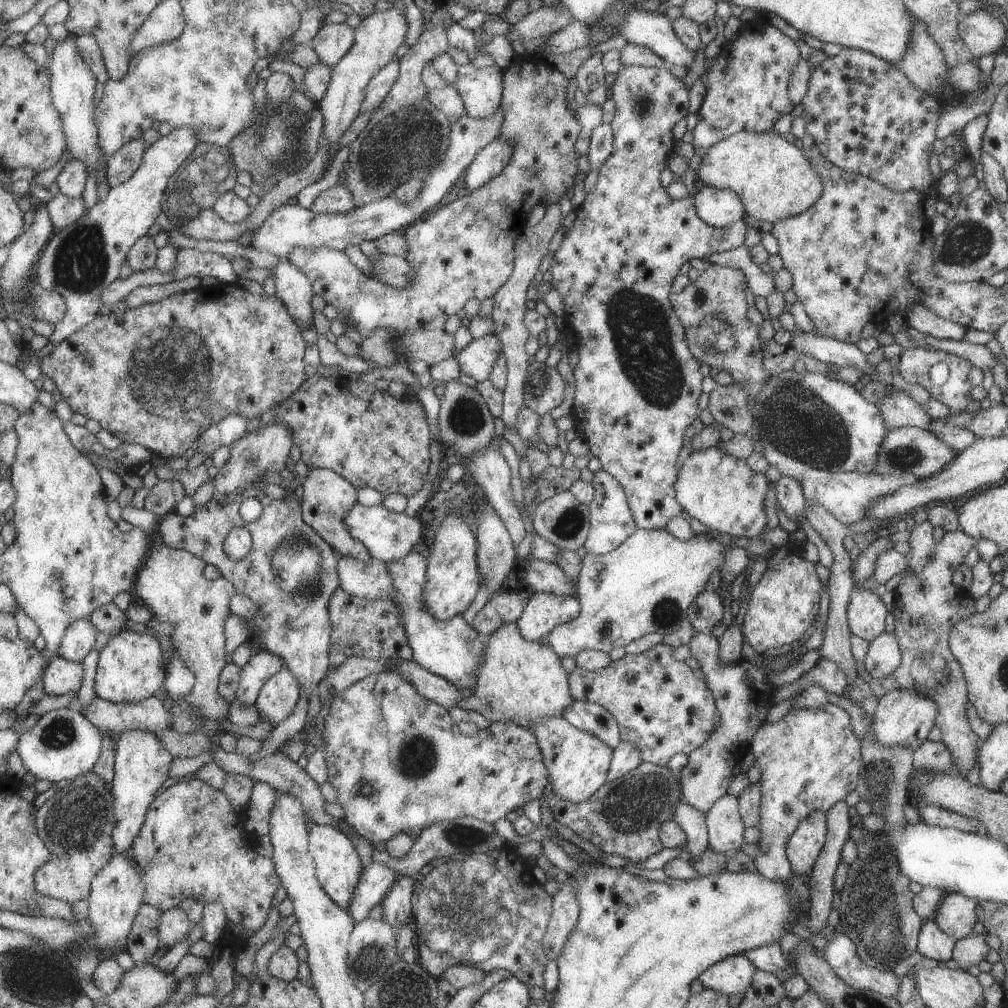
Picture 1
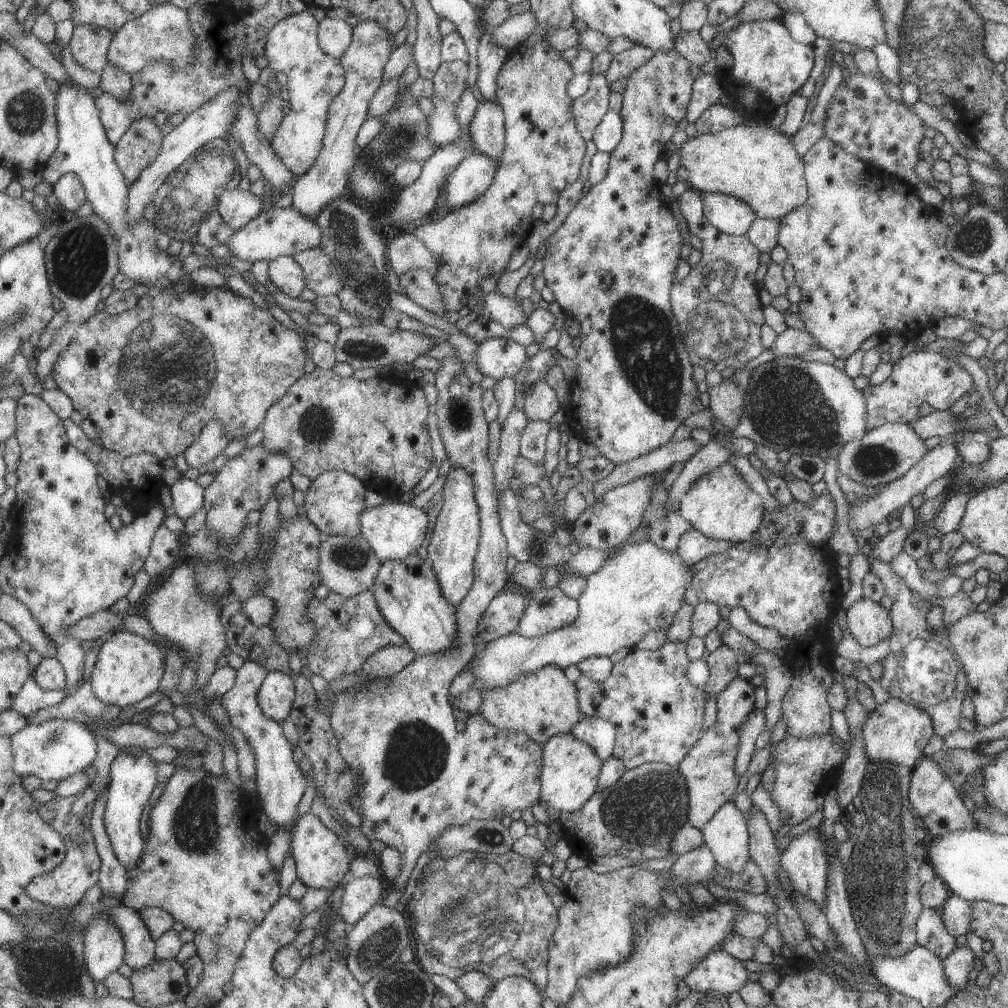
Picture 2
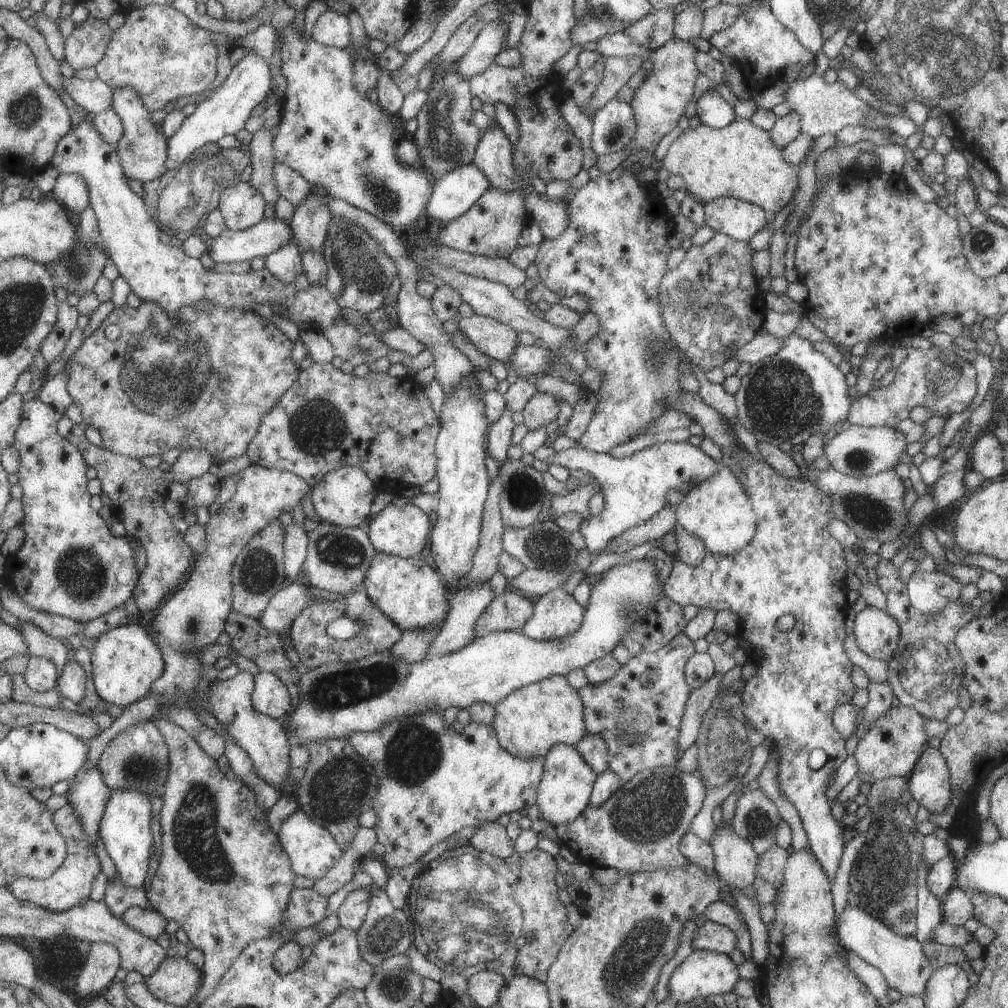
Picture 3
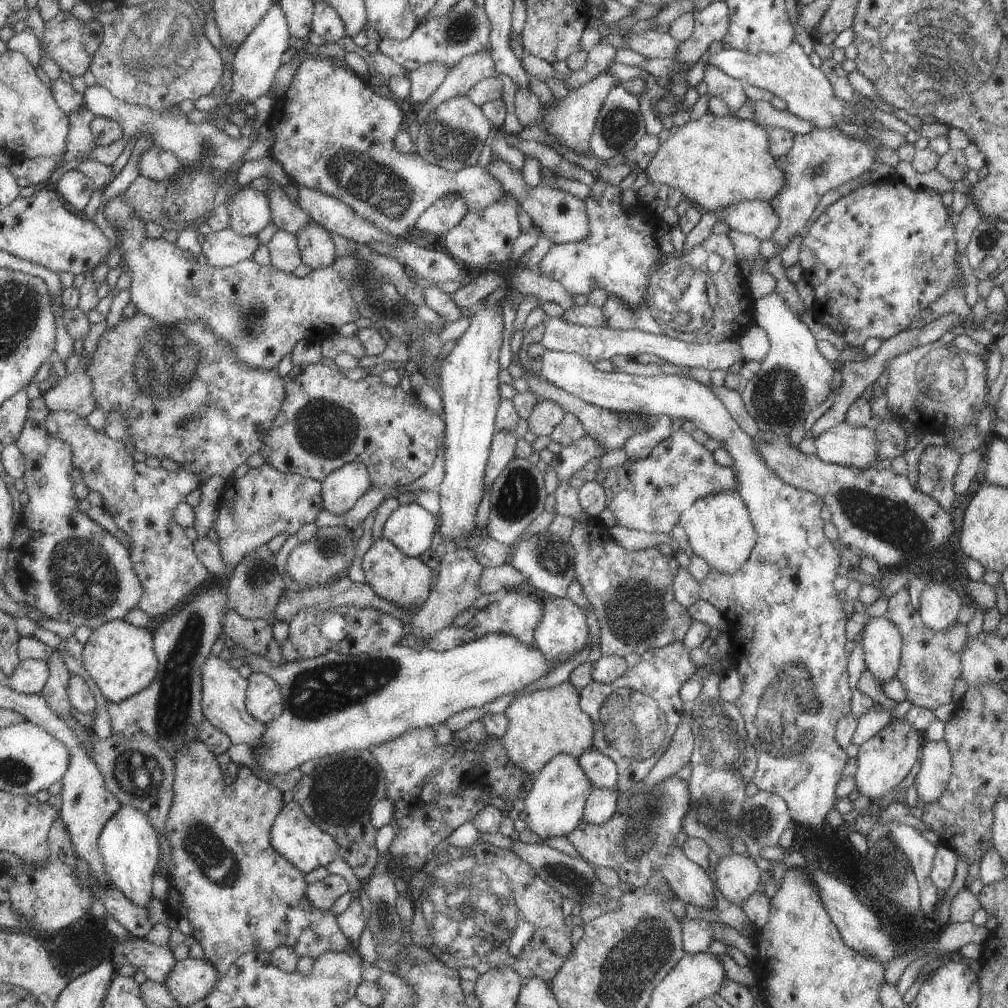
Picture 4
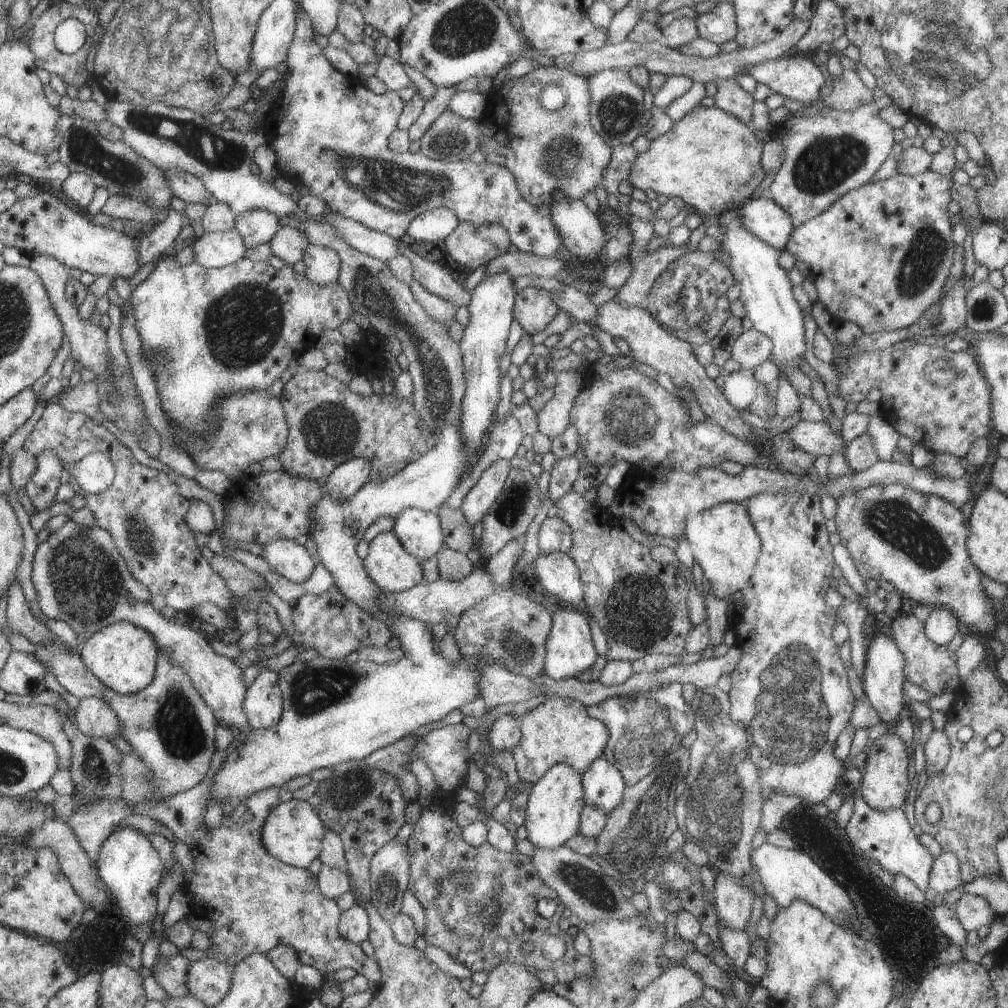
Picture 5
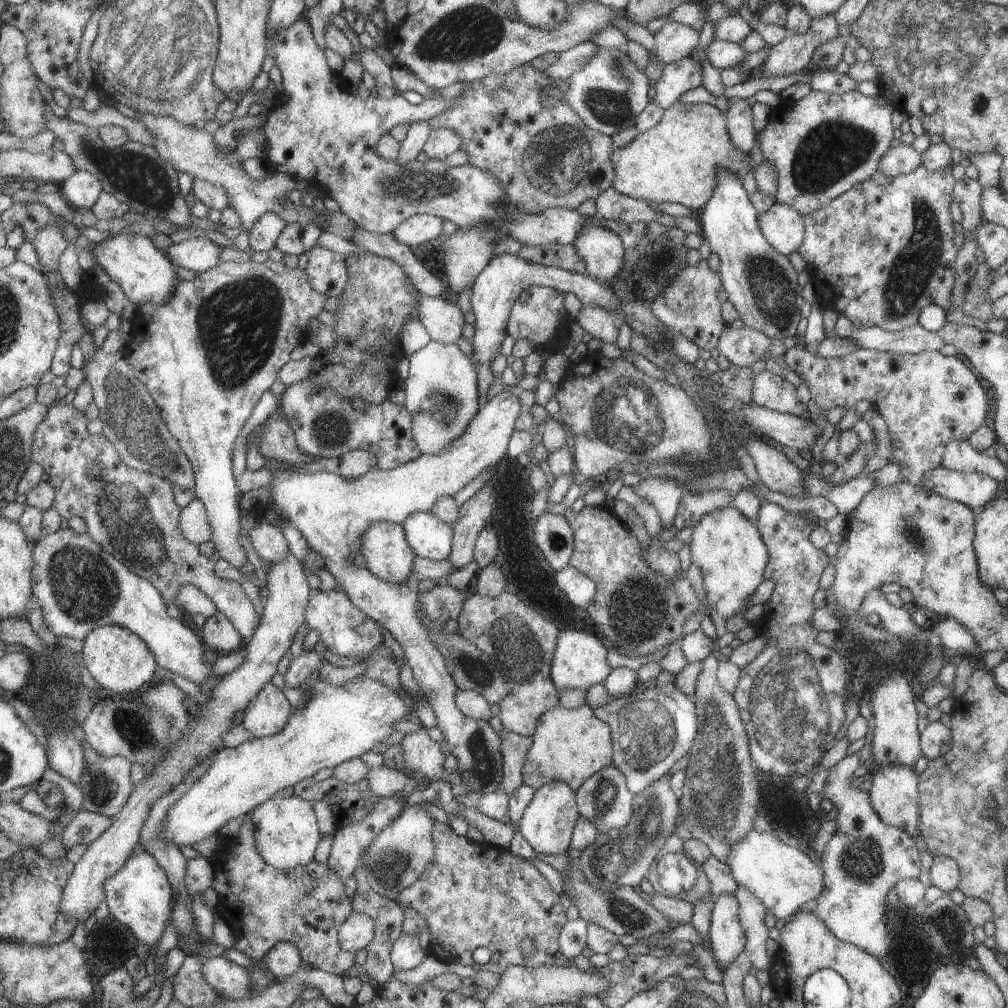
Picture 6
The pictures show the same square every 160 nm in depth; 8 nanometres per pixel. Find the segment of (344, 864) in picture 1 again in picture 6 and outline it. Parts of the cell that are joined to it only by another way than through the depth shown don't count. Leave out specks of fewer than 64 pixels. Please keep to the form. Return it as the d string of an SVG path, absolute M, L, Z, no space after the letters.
M276 793L274 797L250 811L249 822L253 826L255 850L258 850L263 862L270 867L283 871L314 861L321 832L318 830L317 816L314 814L311 801L302 800L294 795L283 798Z

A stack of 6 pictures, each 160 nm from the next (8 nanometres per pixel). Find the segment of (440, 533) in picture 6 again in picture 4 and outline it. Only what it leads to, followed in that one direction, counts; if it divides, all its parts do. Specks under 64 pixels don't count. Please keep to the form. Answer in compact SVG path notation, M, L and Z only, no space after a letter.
M416 502L399 505L387 517L381 536L408 557L419 557L429 548L437 520Z

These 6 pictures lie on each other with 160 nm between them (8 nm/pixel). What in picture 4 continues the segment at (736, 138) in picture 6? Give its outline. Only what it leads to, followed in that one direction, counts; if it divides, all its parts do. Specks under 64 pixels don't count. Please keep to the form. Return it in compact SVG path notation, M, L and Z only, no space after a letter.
M706 64L702 81L706 84L707 93L711 97L720 98L729 108L730 114L734 114L739 106L747 100L743 82L734 79L719 67Z

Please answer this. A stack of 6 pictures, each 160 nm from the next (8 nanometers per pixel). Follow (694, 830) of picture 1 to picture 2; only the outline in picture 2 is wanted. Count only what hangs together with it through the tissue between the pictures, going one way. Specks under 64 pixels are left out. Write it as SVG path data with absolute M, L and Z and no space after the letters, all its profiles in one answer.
M703 844L697 848L693 847L689 852L680 854L672 866L666 870L667 874L659 875L658 872L643 870L638 866L621 867L600 875L590 871L587 866L573 871L567 886L561 888L564 902L559 906L559 922L550 938L547 962L549 980L546 982L545 988L541 990L541 994L549 997L549 1000L556 1004L565 1004L573 994L580 976L598 971L607 965L617 964L634 951L634 939L632 938L634 931L630 925L630 918L637 907L642 909L660 907L663 903L659 893L663 886L673 891L675 886L682 886L686 889L687 884L699 883L706 888L705 881L712 877L715 864L714 855L711 854L708 846Z

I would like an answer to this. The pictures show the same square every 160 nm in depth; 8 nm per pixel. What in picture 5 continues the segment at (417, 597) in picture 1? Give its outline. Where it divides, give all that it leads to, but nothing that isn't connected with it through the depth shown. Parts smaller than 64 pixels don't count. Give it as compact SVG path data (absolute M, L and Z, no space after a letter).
M392 530L381 531L368 543L367 556L362 560L367 575L375 582L375 585L385 593L397 593L411 589L421 580L421 568L413 555L409 555L399 538Z

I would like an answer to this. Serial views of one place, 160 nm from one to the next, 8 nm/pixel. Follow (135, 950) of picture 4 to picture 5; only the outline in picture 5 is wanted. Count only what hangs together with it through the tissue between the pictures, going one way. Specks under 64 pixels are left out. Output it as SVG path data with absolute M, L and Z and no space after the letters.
M180 955L169 958L161 957L152 966L153 977L171 997L188 994L186 989L186 970L189 961Z

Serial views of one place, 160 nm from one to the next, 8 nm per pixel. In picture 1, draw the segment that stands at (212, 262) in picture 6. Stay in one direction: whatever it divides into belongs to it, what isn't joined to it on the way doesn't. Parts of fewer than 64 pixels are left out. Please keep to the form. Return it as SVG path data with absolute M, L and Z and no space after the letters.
M497 107L493 114L483 118L471 118L463 114L457 120L451 121L448 147L438 164L426 174L421 190L412 201L401 201L391 195L366 205L355 206L344 213L313 213L309 208L304 209L287 202L268 214L255 229L249 245L257 251L266 250L282 259L295 247L327 247L342 251L346 246L373 241L391 231L399 232L400 227L406 228L430 212L474 157L494 138L500 136L503 121L504 112L501 107Z

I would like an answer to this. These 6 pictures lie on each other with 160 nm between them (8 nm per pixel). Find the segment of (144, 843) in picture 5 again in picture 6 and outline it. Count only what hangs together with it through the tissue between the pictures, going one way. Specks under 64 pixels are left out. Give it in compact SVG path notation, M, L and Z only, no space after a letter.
M137 849L132 858L129 858L129 862L123 866L123 870L119 870L119 874L107 878L105 890L111 915L129 926L137 936L138 942L148 946L152 954L165 932L165 926L172 924L175 896L167 872L159 866L153 854Z

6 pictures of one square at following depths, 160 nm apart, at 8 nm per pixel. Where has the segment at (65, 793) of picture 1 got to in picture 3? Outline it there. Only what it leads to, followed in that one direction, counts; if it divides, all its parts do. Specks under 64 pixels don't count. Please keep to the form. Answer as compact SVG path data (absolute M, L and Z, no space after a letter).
M71 802L53 812L55 824L59 827L61 834L66 838L68 844L68 855L61 868L46 878L15 878L15 882L10 886L13 894L20 901L32 902L50 911L65 912L79 904L82 900L90 898L94 885L94 880L101 873L101 860L97 852L92 849L90 836L85 832L80 821L80 816L72 806Z

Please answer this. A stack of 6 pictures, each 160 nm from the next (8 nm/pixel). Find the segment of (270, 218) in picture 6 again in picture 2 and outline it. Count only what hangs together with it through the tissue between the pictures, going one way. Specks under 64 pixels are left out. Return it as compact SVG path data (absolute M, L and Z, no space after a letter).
M222 190L216 200L216 211L223 222L234 231L246 225L262 212L262 198L247 191Z

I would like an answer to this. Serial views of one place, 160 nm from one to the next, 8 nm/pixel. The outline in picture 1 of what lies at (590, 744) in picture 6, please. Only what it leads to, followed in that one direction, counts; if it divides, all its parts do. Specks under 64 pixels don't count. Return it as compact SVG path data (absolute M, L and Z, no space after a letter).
M505 623L499 626L498 629L495 629L490 635L483 636L483 638L486 642L486 653L482 656L481 669L479 668L477 670L477 682L472 690L472 693L468 697L459 699L456 702L456 706L466 711L475 711L477 714L480 713L481 716L486 718L489 722L506 721L508 718L511 718L513 721L509 722L514 722L514 720L517 719L523 719L525 724L533 724L535 721L539 721L545 717L561 716L563 709L565 709L566 706L569 706L573 699L571 698L569 689L569 675L565 672L565 670L563 670L560 658L553 648L543 641L531 642L524 639L520 634L516 623Z

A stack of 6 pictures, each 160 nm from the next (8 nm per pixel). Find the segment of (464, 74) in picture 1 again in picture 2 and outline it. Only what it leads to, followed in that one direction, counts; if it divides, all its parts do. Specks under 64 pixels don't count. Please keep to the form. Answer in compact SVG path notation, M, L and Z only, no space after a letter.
M482 98L467 128L474 144L473 152L486 154L499 164L505 146L505 115L500 104Z

